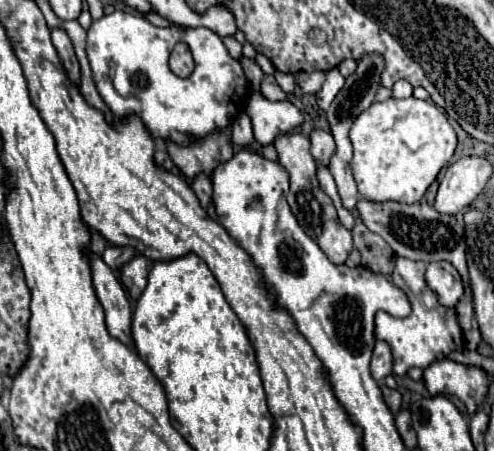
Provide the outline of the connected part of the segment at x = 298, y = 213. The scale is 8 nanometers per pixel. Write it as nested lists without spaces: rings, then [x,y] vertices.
[[[294,130],[292,134],[284,134],[274,142],[278,156],[280,156],[280,166],[290,174],[290,196],[288,196],[288,204],[292,214],[296,216],[298,224],[302,226],[302,230],[312,236],[312,240],[324,250],[324,254],[328,256],[328,260],[332,264],[344,264],[348,254],[354,250],[352,244],[352,234],[350,230],[346,230],[338,216],[336,216],[336,208],[332,204],[332,200],[322,192],[318,178],[316,178],[316,162],[310,154],[310,140],[300,134],[300,130]]]

